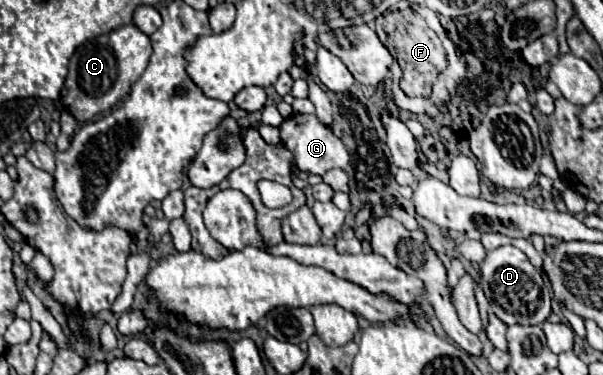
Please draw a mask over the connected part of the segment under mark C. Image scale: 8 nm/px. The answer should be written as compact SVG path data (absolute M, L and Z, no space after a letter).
M133 23L83 43L69 61L69 75L65 79L65 87L61 89L63 107L79 123L91 121L95 115L107 111L129 93L131 85L145 71L149 57L151 57L151 41Z

